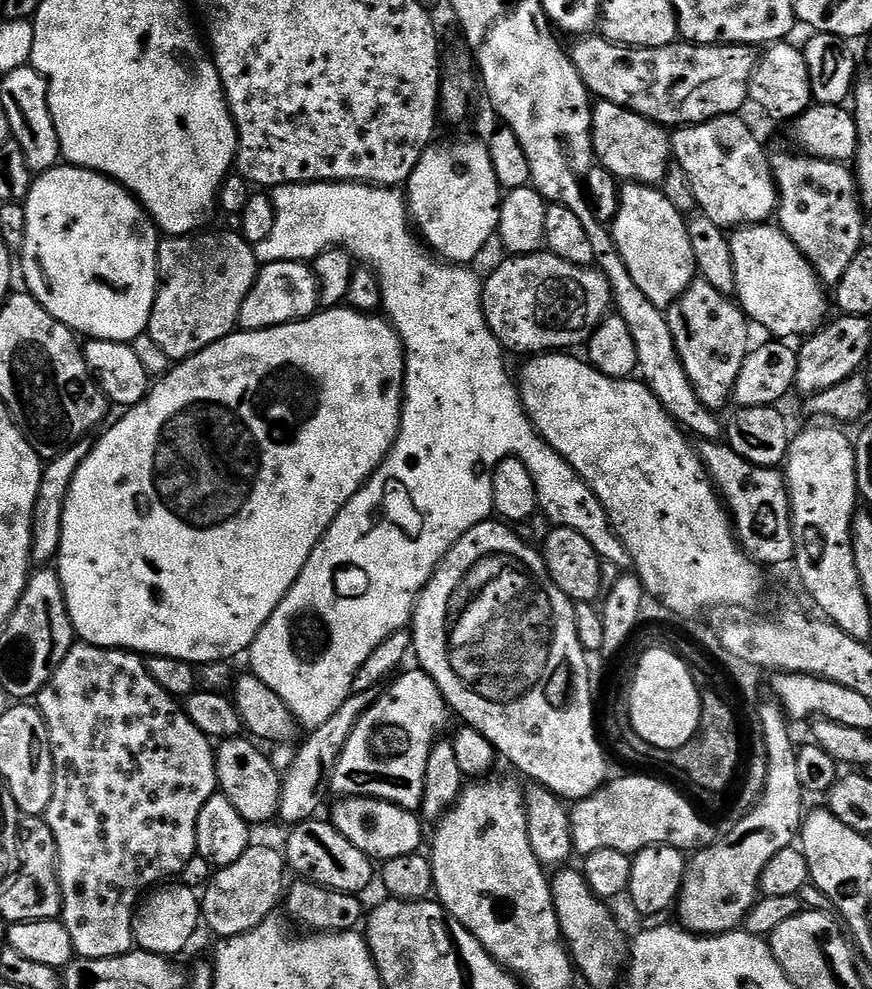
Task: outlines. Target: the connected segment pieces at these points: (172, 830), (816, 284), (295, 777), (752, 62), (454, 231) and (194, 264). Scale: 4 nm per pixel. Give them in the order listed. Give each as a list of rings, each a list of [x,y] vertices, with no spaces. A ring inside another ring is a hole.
[[[83,642],[73,643],[72,648],[62,658],[61,665],[52,676],[52,680],[38,695],[38,707],[42,718],[46,722],[48,731],[48,745],[52,755],[52,793],[50,806],[46,806],[42,820],[54,834],[54,849],[56,854],[56,876],[60,879],[60,914],[59,919],[64,921],[67,933],[70,934],[73,953],[86,960],[98,958],[114,958],[125,956],[133,951],[132,917],[136,915],[138,901],[153,886],[161,882],[171,881],[188,863],[196,851],[196,827],[198,814],[202,806],[211,796],[217,795],[216,783],[216,754],[213,741],[208,735],[184,713],[177,697],[171,696],[154,682],[145,668],[145,661],[135,652],[119,648],[95,648],[92,644]]]
[[[765,222],[737,228],[728,246],[734,264],[734,296],[753,325],[761,324],[776,338],[804,338],[821,328],[829,315],[829,297],[824,297],[825,289],[811,264],[779,226]]]
[[[379,687],[365,692],[353,692],[346,698],[346,702],[342,702],[342,706],[338,706],[338,710],[334,710],[334,714],[330,714],[330,718],[326,718],[326,722],[322,722],[322,726],[311,729],[305,735],[308,737],[304,741],[303,739],[299,741],[301,744],[300,749],[296,752],[296,757],[289,762],[288,769],[283,769],[282,772],[279,823],[282,822],[285,826],[300,824],[304,820],[313,819],[319,813],[316,811],[320,808],[320,787],[323,784],[325,787],[332,768],[338,762],[346,746],[346,738],[350,738],[350,730],[354,730],[358,718],[379,698],[380,694]]]
[[[585,34],[575,41],[576,44],[570,48],[570,59],[574,70],[582,78],[582,82],[587,86],[589,93],[596,100],[609,100],[618,106],[622,106],[626,110],[630,110],[634,114],[638,114],[642,118],[652,121],[654,124],[661,126],[687,126],[689,124],[701,124],[707,120],[713,120],[719,116],[730,116],[739,113],[740,107],[745,103],[749,103],[748,95],[748,79],[752,77],[752,71],[756,69],[758,52],[755,47],[746,44],[689,44],[687,42],[677,42],[675,44],[667,44],[661,48],[629,48],[627,46],[617,46],[611,44],[599,34]]]
[[[466,138],[442,142],[438,140],[429,144],[405,183],[404,197],[408,205],[409,221],[419,237],[431,251],[449,263],[461,266],[473,263],[472,260],[499,229],[502,189],[490,162],[487,143],[483,141]]]
[[[235,231],[207,232],[190,236],[164,236],[156,244],[158,283],[156,301],[152,307],[146,335],[172,362],[187,360],[189,356],[206,350],[214,342],[231,336],[240,318],[242,302],[246,302],[250,286],[254,286],[258,271],[255,247],[246,243],[243,236]]]

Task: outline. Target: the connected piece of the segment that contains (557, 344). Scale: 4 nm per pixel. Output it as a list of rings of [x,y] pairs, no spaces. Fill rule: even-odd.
[[[547,250],[532,253],[531,256],[504,258],[500,265],[489,274],[484,286],[484,317],[495,334],[501,348],[524,354],[548,354],[553,350],[572,350],[575,344],[583,345],[604,317],[613,307],[612,288],[608,279],[595,267],[580,268],[552,255]]]

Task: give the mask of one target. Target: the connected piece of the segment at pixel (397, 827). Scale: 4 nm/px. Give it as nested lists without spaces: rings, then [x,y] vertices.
[[[350,796],[335,801],[330,823],[362,854],[371,856],[373,861],[383,862],[390,858],[402,858],[411,852],[420,852],[420,824],[422,820],[413,809],[403,808],[385,800],[375,800],[373,796]]]

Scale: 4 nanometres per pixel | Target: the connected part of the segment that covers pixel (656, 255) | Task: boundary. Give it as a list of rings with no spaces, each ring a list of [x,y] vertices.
[[[625,183],[620,189],[620,205],[610,225],[610,235],[616,244],[616,253],[622,258],[630,278],[634,278],[634,286],[638,286],[642,294],[646,294],[655,308],[667,310],[692,285],[693,280],[697,279],[696,259],[694,250],[690,250],[685,217],[674,210],[674,206],[670,206],[659,187]]]

